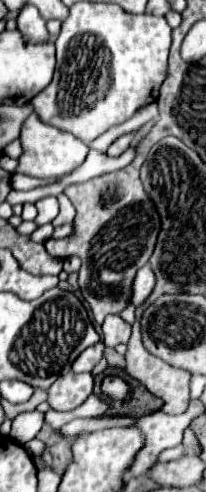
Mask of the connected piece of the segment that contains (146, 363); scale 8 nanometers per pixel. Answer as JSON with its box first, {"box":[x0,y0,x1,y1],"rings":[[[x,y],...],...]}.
{"box":[125,322,189,414],"rings":[[[135,322],[131,326],[131,338],[127,342],[127,352],[125,352],[125,370],[129,376],[133,376],[135,380],[139,380],[141,384],[145,384],[145,388],[155,394],[157,398],[161,398],[165,402],[163,412],[167,414],[181,414],[187,410],[189,404],[189,372],[183,372],[179,368],[173,368],[171,364],[165,364],[161,358],[155,358],[153,354],[149,354],[143,344],[141,344],[141,332],[139,332],[139,324]]]}

